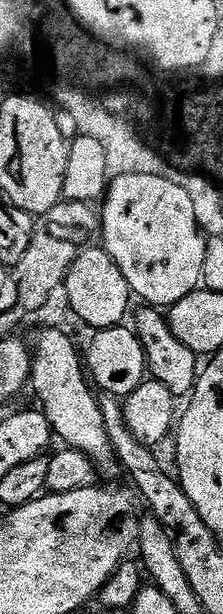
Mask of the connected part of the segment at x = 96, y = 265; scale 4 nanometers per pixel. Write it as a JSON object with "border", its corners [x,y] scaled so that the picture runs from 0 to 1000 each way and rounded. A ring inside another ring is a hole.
{"border":[[[413,397],[327,423],[274,467],[278,477],[300,477],[300,492],[318,505],[377,524],[408,531],[413,539],[480,537],[493,531],[538,529],[552,518],[592,503],[596,480],[561,450],[543,450],[543,436],[498,422],[475,407]]]}

